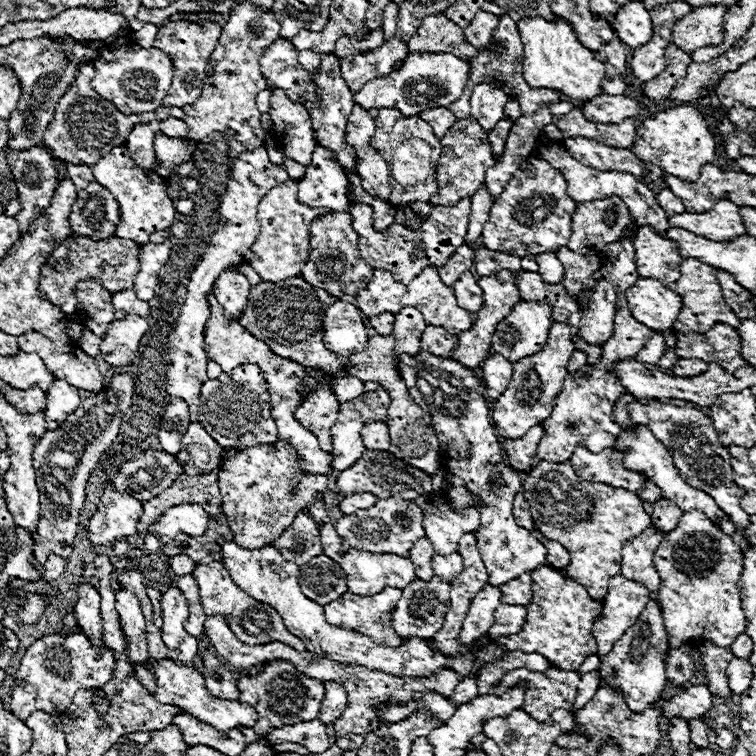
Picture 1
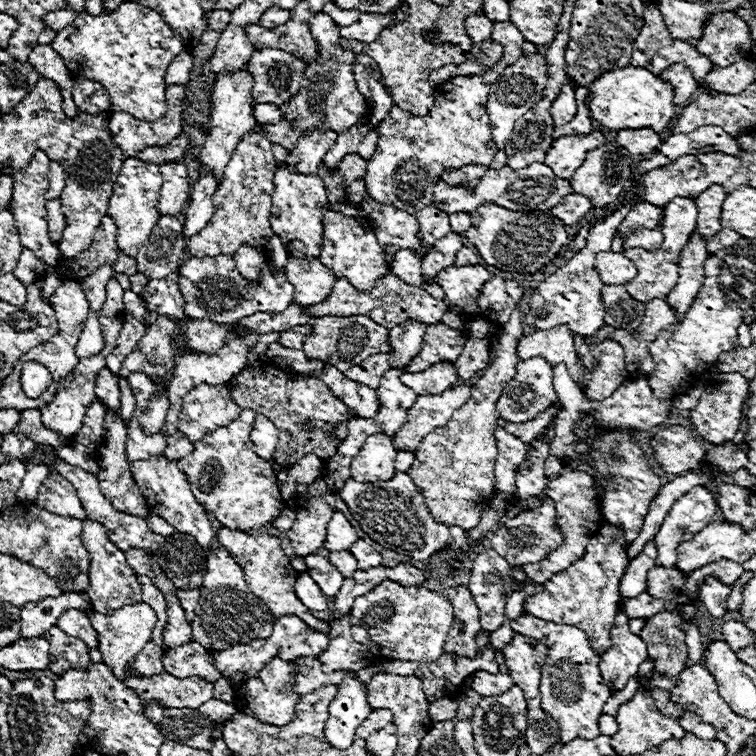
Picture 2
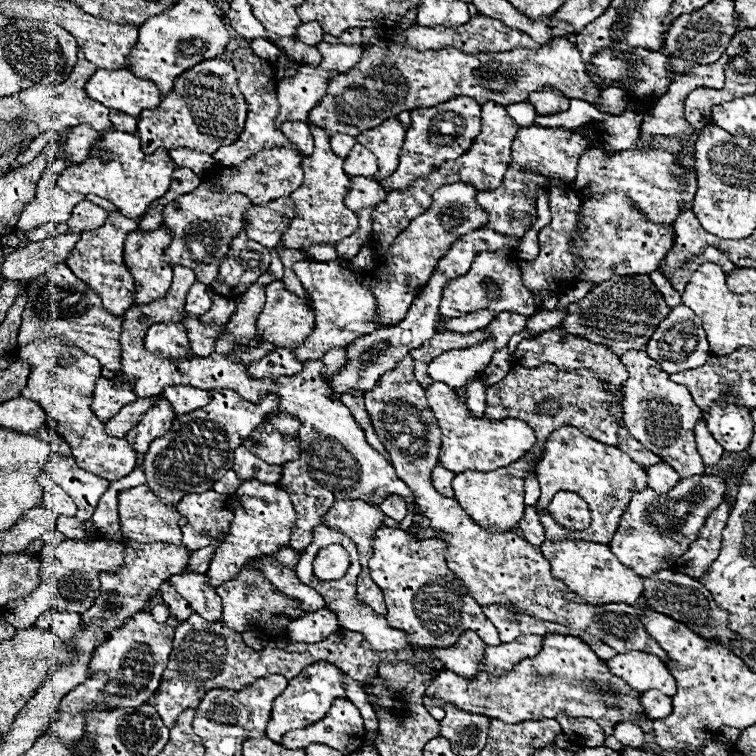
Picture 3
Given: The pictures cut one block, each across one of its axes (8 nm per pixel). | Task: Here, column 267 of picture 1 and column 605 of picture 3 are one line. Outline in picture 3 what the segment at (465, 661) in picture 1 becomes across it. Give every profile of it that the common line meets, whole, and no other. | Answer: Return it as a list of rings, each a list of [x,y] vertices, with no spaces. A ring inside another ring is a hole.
[[[546,540],[542,544],[542,554],[546,556],[546,560],[550,560],[554,576],[558,576],[558,580],[562,580],[572,592],[578,592],[578,596],[582,596],[582,600],[586,600],[588,604],[608,604],[618,600],[632,604],[642,596],[642,578],[634,570],[622,566],[604,544],[592,544],[584,540]]]

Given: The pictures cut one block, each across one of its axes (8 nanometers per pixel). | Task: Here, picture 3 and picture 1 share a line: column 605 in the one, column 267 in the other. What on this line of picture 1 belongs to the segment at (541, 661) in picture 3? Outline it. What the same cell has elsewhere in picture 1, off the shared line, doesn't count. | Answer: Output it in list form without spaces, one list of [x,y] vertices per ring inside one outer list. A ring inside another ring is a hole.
[[[288,660],[266,662],[262,672],[258,672],[256,676],[240,672],[238,674],[238,690],[240,690],[238,700],[244,704],[250,704],[258,712],[258,716],[268,718],[272,726],[316,720],[318,712],[320,712],[322,698],[324,698],[324,684],[316,678],[304,676],[304,672],[300,672]]]

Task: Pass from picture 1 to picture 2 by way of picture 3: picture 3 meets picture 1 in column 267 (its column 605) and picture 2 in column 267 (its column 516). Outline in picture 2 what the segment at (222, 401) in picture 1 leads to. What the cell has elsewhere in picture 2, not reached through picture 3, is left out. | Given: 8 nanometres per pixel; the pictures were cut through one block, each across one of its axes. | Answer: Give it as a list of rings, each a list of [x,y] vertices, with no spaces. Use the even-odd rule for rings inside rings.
[[[264,364],[260,368],[244,368],[230,382],[226,382],[226,388],[232,392],[232,400],[240,408],[250,408],[276,424],[280,430],[280,440],[274,452],[274,462],[280,466],[290,468],[306,454],[316,454],[318,458],[328,460],[336,452],[338,442],[332,436],[326,436],[326,430],[320,428],[348,420],[348,408],[338,398],[334,398],[318,378],[300,376],[292,380],[286,372]],[[302,418],[310,418],[312,428],[302,430]]]

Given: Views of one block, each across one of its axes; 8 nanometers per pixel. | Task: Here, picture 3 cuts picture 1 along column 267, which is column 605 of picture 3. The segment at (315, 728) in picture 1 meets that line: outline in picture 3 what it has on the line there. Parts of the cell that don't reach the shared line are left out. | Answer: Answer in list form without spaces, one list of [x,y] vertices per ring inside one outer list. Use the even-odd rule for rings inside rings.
[[[556,716],[554,718],[560,726],[562,726],[562,732],[578,742],[580,746],[602,746],[604,744],[604,738],[606,734],[602,732],[602,728],[590,720],[590,718],[570,718],[570,716]]]

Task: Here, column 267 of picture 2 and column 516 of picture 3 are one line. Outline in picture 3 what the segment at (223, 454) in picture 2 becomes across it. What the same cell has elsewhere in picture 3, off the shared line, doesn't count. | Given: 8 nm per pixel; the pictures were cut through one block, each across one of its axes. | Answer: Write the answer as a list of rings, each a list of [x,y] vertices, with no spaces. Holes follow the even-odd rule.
[[[520,458],[508,466],[502,466],[494,472],[460,472],[452,480],[454,496],[460,502],[460,506],[468,512],[472,520],[476,520],[482,528],[490,532],[506,532],[518,526],[518,522],[524,516],[526,504],[524,504],[524,480],[528,474],[534,474],[538,460],[526,460]]]

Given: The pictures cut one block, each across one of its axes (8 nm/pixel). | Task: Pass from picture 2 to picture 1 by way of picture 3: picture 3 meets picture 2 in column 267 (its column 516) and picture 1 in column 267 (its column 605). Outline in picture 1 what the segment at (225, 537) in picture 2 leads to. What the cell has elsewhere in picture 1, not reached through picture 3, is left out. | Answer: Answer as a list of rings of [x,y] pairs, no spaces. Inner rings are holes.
[[[214,560],[210,564],[198,564],[194,568],[192,576],[194,576],[196,584],[198,584],[198,594],[200,594],[200,604],[204,608],[204,614],[206,616],[222,614],[228,620],[228,626],[246,644],[268,644],[272,640],[280,640],[280,642],[296,648],[298,652],[306,650],[306,644],[298,636],[294,636],[292,632],[288,632],[288,628],[284,626],[280,614],[274,608],[270,608],[264,602],[254,600],[252,596],[248,596],[242,588],[238,588],[234,584],[234,580],[230,578],[230,574],[226,572],[226,568],[224,568],[222,562]]]

